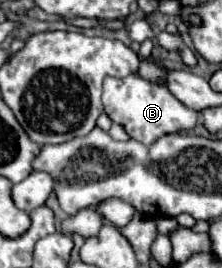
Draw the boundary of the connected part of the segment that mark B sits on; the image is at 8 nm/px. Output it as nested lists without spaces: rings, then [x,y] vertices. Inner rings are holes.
[[[127,75],[123,79],[107,77],[103,85],[103,107],[113,123],[121,125],[131,139],[145,145],[151,145],[157,137],[167,133],[193,129],[197,123],[197,111],[183,107],[183,103],[179,103],[165,87],[155,87],[153,83],[139,79],[139,75]]]

